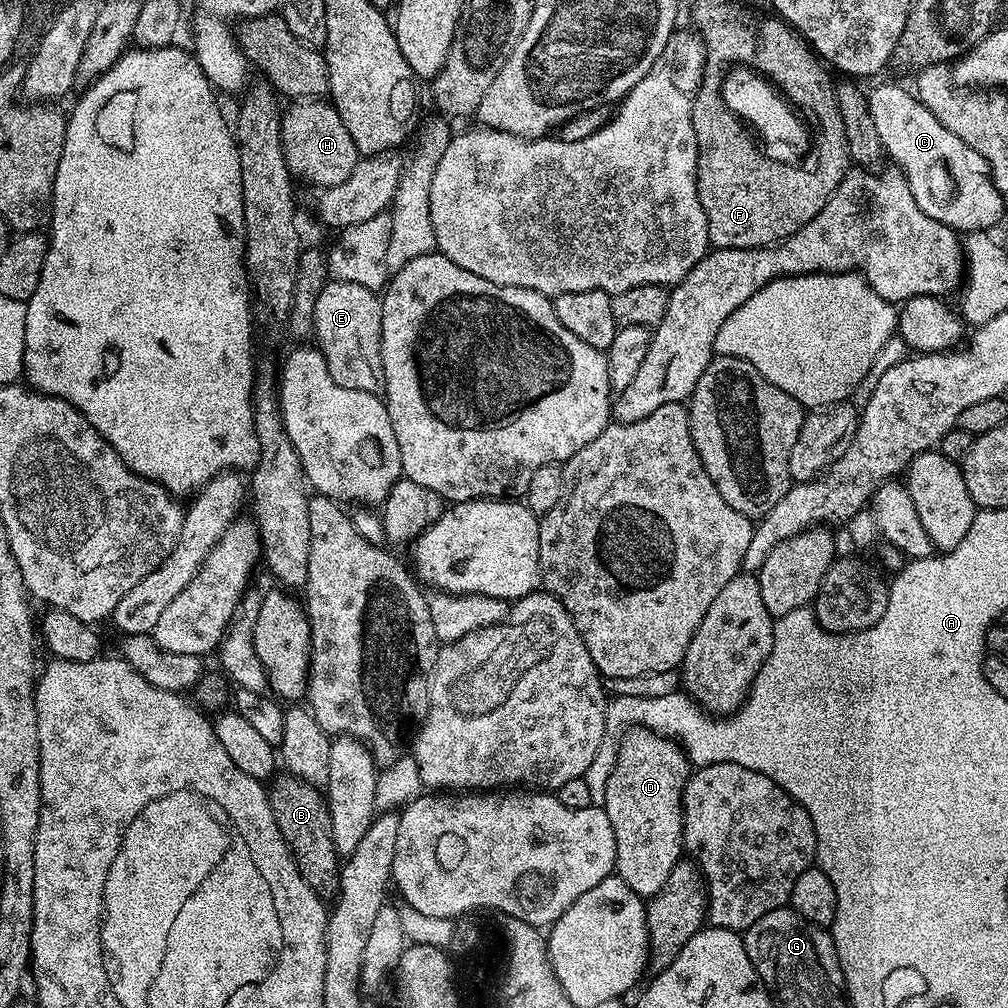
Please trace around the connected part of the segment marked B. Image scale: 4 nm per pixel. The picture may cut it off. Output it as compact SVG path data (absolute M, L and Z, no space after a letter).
M280 775L267 785L274 822L278 822L278 830L298 866L298 874L306 878L306 886L310 886L321 900L331 901L340 890L342 857L334 846L325 793L312 784L302 782L297 776Z

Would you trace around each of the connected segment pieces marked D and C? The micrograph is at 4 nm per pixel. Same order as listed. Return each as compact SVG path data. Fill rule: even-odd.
M630 728L620 737L616 746L616 761L606 782L603 810L614 830L617 843L615 875L621 876L642 898L651 898L662 890L670 870L682 858L684 842L684 787L690 775L688 755L683 747L670 736L651 732L648 728Z
M880 84L873 92L867 93L870 118L874 118L874 127L878 129L878 138L887 159L892 159L889 161L899 168L910 186L910 194L914 194L914 202L918 202L918 207L926 210L930 218L950 226L957 234L992 230L1004 216L1006 196L996 189L986 158L982 158L978 150L966 146L966 142L962 142L958 134L946 130L946 126L942 126L942 122L938 122L938 118L930 114L920 97L909 89L908 92L900 84Z

